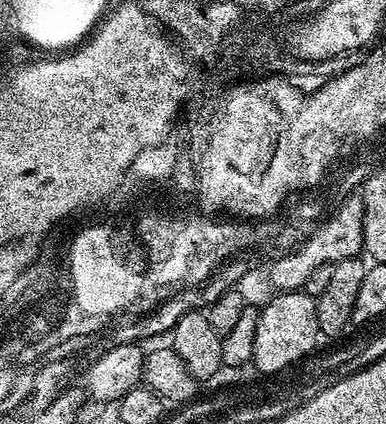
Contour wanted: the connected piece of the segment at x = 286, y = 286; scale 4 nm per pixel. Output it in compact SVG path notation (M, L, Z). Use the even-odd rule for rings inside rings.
M359 196L348 198L336 210L332 219L321 221L297 245L296 250L281 258L275 259L268 270L268 282L276 292L296 292L306 284L306 276L314 272L314 268L322 268L322 264L335 264L355 258L363 247L364 201ZM329 221L329 222L328 222ZM309 237L309 238L308 238Z

